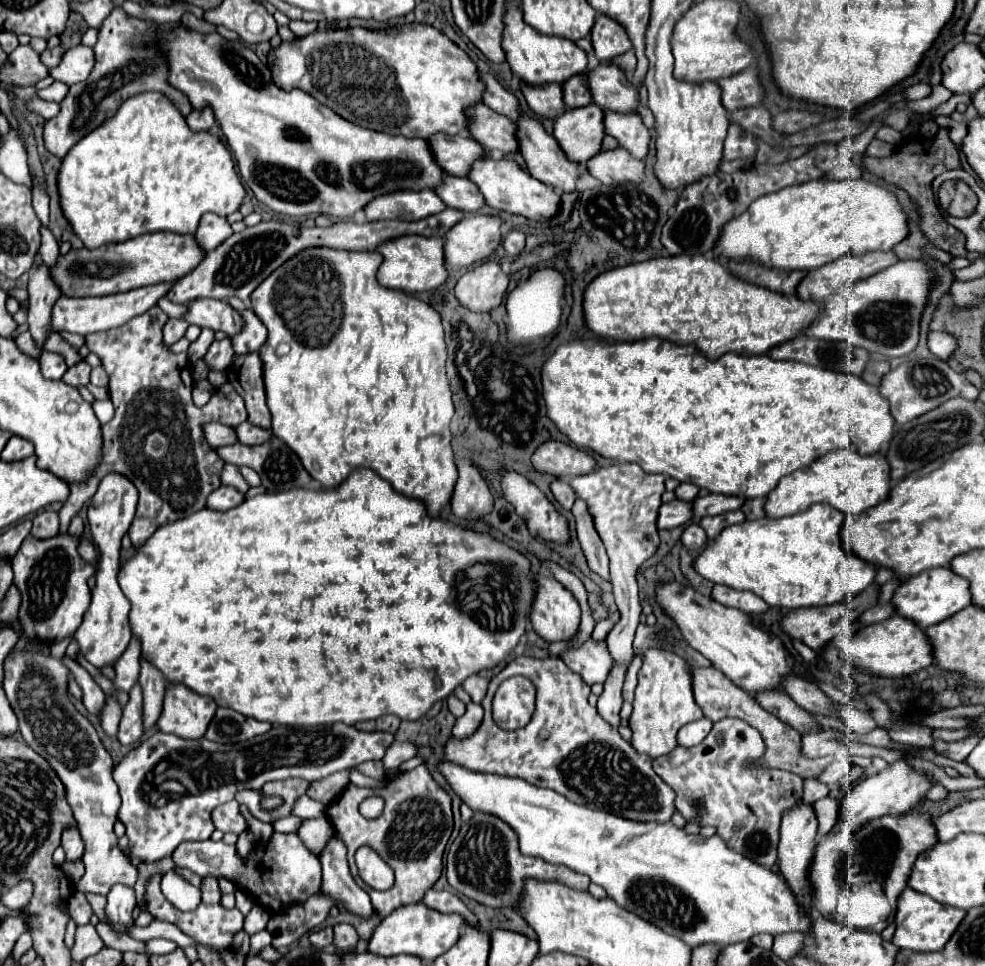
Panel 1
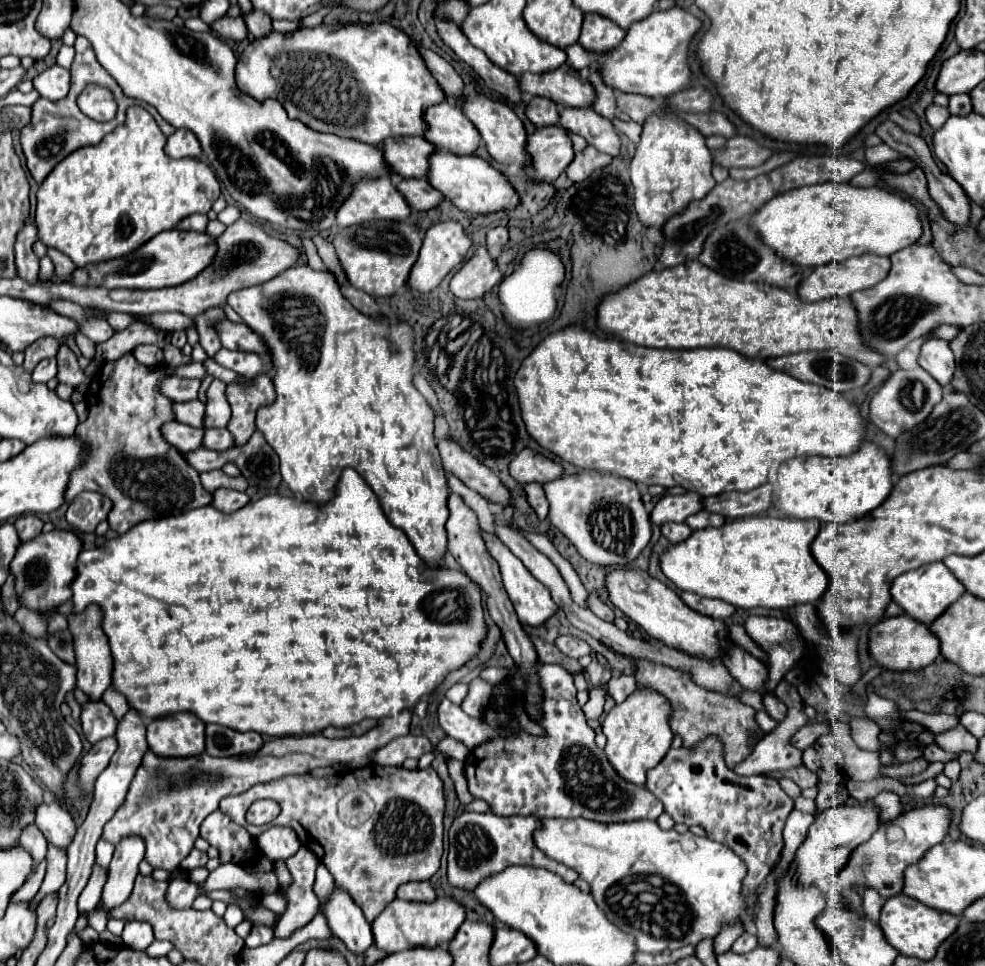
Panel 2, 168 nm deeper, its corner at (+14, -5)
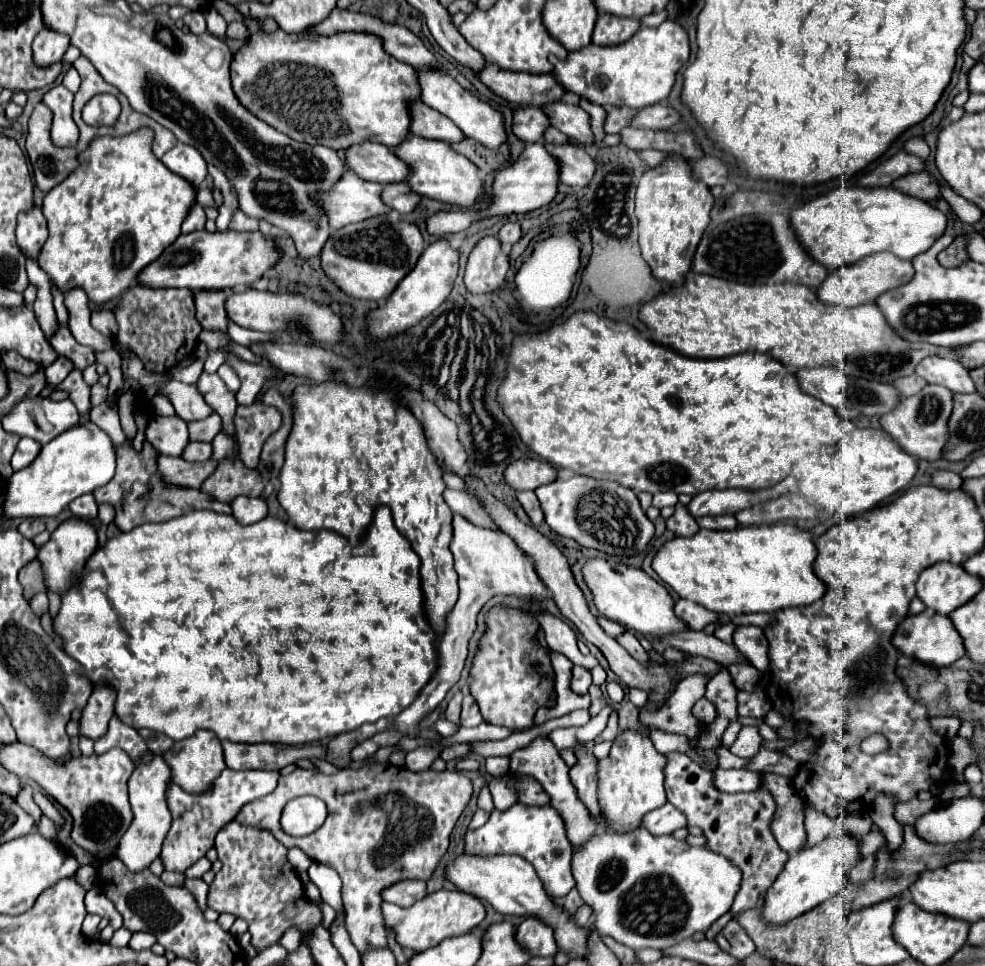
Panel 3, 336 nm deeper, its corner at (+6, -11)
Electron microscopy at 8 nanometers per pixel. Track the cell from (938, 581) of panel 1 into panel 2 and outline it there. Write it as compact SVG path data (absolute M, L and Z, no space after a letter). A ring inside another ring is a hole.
M929 563L919 569L907 571L907 573L899 575L891 587L893 601L897 605L901 605L907 615L911 615L913 619L917 619L925 625L931 625L963 593L965 593L965 587L959 585L959 581L953 577L953 573L943 563Z

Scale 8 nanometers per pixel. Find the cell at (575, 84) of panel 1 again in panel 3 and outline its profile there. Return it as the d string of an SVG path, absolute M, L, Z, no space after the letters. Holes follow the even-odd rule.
M517 107L513 113L513 133L525 143L541 141L549 127L549 117L539 107Z

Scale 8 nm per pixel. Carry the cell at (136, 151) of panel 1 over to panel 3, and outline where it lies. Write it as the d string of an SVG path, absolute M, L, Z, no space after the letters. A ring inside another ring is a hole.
M141 127L125 137L95 139L89 149L81 153L81 165L77 171L45 195L43 215L47 219L49 239L39 255L39 267L61 291L83 287L93 303L115 299L135 283L137 273L149 261L157 259L157 255L161 255L161 251L181 235L181 225L197 203L197 187L169 171L153 155L153 139L155 133L149 127Z

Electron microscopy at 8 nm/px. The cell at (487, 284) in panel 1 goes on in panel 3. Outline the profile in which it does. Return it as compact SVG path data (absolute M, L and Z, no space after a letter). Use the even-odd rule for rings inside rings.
M483 237L469 255L465 269L465 287L471 293L497 291L507 277L509 259L501 251L501 243L495 237Z

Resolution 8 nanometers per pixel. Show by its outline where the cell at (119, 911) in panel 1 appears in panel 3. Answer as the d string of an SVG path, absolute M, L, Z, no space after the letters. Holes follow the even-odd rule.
M157 755L153 759L153 763L135 767L135 771L131 773L131 777L127 781L129 803L131 803L135 819L129 825L127 833L121 837L115 855L133 873L139 873L139 871L147 869L159 857L159 853L161 853L161 845L163 845L163 839L165 839L165 835L169 831L169 823L171 823L171 813L169 813L167 803L165 803L165 783L169 783L169 779L171 779L169 767Z

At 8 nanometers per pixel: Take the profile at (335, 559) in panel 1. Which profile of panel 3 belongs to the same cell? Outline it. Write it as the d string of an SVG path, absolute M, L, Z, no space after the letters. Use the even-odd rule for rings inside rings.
M389 507L375 509L371 525L357 543L351 543L347 537L329 529L321 529L317 539L315 531L297 529L273 515L267 515L253 525L241 525L233 515L191 511L189 515L165 523L139 525L129 533L109 539L105 547L91 555L81 579L61 595L61 611L53 623L55 631L63 637L65 653L83 665L83 673L93 683L107 679L117 689L115 715L133 729L147 727L173 741L181 741L197 729L211 729L219 739L237 743L267 741L273 745L303 745L353 731L363 723L375 723L383 717L399 715L417 699L437 673L437 633L425 615L419 563L419 555L411 549L411 543L407 543L407 539L395 529Z

